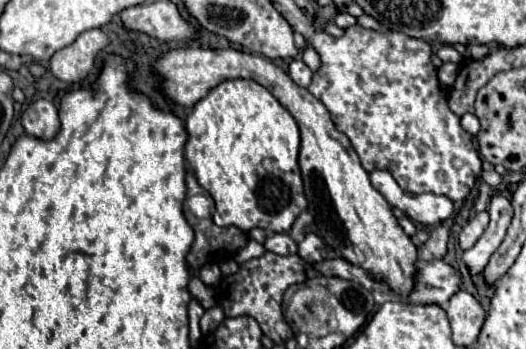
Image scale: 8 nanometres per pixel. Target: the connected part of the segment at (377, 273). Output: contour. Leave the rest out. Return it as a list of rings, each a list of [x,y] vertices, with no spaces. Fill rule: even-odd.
[[[171,49],[153,61],[153,71],[161,79],[163,97],[183,107],[193,107],[209,93],[209,89],[227,79],[245,77],[255,79],[267,87],[299,125],[299,167],[303,173],[305,197],[309,201],[307,211],[315,217],[321,239],[331,245],[345,261],[361,267],[373,279],[381,279],[393,293],[409,295],[409,291],[413,291],[419,249],[411,237],[405,235],[385,197],[369,183],[369,173],[363,169],[359,155],[353,151],[347,135],[335,129],[329,111],[319,99],[293,83],[289,75],[269,59],[235,49]]]

